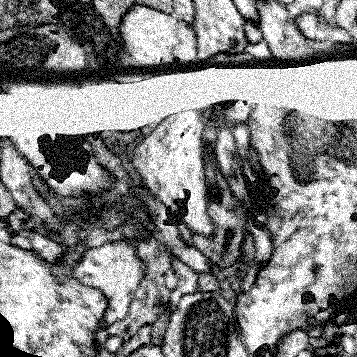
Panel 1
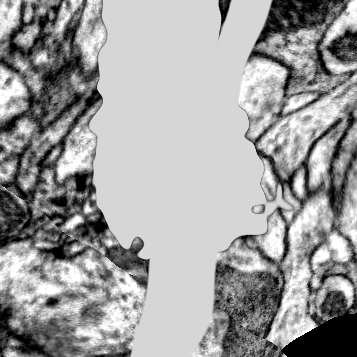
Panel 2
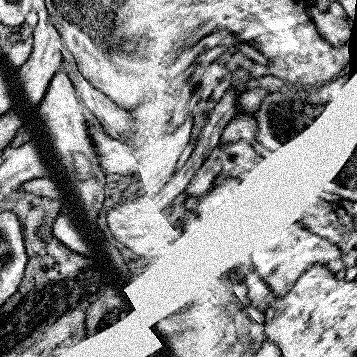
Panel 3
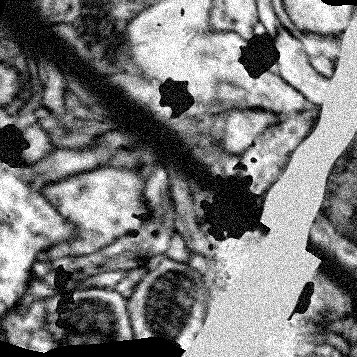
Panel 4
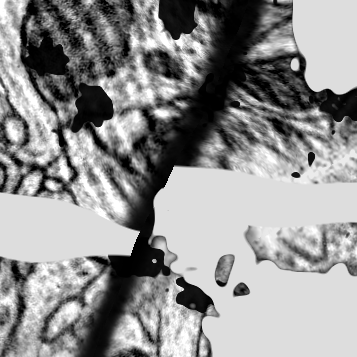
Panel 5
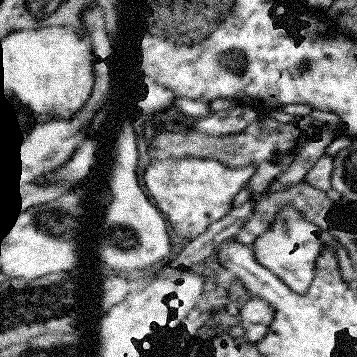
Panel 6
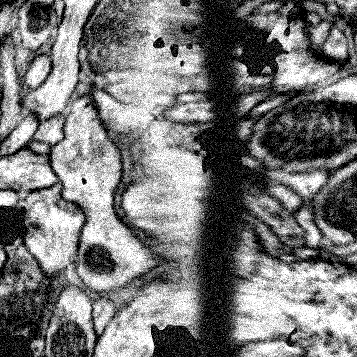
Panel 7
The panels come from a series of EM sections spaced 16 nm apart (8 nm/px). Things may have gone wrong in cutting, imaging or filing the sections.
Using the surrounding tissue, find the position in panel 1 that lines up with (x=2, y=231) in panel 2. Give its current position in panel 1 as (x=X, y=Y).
(x=224, y=320)

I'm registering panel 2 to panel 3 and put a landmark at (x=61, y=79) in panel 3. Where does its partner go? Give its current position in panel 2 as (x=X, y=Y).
(x=277, y=254)

